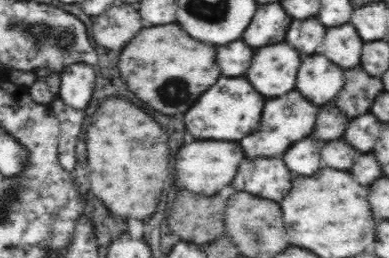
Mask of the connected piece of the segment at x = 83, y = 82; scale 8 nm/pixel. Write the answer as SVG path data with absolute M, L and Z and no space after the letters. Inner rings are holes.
M71 64L60 71L60 93L67 106L77 110L85 110L95 88L95 72L93 66L87 64Z

